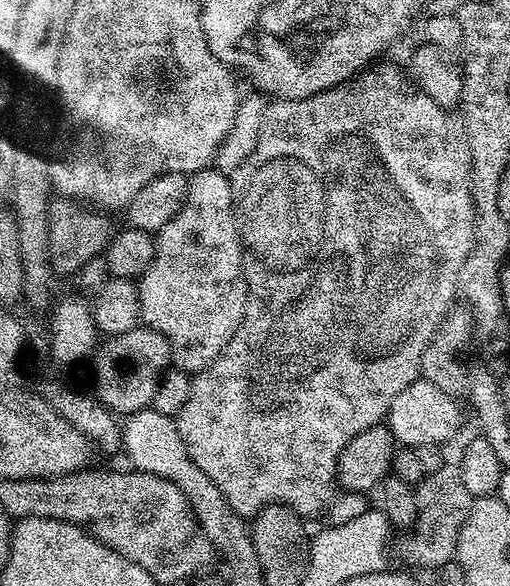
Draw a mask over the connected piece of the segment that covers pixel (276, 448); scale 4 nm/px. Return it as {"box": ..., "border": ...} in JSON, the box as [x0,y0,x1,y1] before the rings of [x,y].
{"box":[176,84,476,518],"border":[[[337,84],[334,88],[324,90],[312,98],[300,98],[299,100],[275,100],[271,99],[266,106],[266,113],[262,116],[262,129],[256,142],[256,150],[235,170],[232,174],[232,187],[234,189],[234,202],[236,205],[236,223],[238,225],[238,237],[242,243],[242,269],[246,275],[246,314],[228,346],[224,346],[222,353],[204,369],[193,377],[194,385],[192,394],[188,394],[188,402],[184,404],[184,410],[180,410],[176,417],[176,423],[180,430],[180,438],[188,452],[188,458],[192,460],[219,487],[227,504],[243,518],[253,516],[264,506],[269,504],[286,504],[298,516],[320,517],[330,507],[331,501],[336,496],[336,481],[338,478],[338,456],[364,430],[368,430],[374,424],[382,424],[387,419],[392,402],[400,390],[404,390],[413,380],[419,379],[422,371],[422,352],[426,343],[434,337],[434,331],[442,322],[443,316],[451,311],[450,304],[459,295],[458,279],[464,262],[476,247],[474,239],[474,196],[470,193],[470,147],[466,137],[466,125],[462,122],[461,115],[453,111],[441,108],[382,108],[382,104],[374,104],[374,108],[362,108],[358,104],[362,100],[362,88],[358,84]]]}

